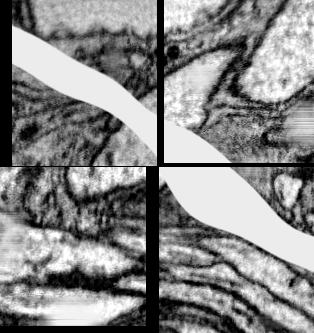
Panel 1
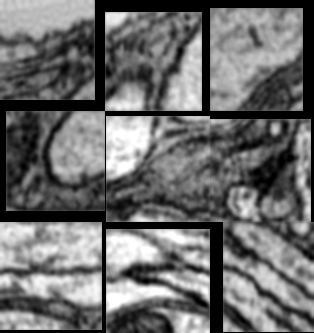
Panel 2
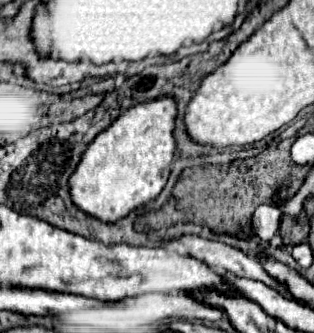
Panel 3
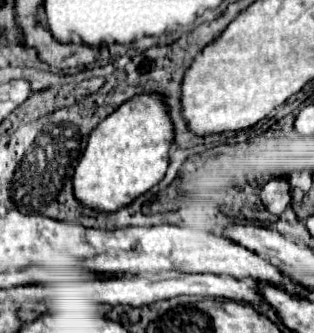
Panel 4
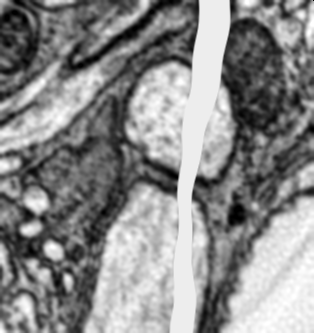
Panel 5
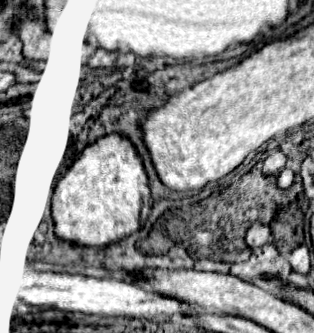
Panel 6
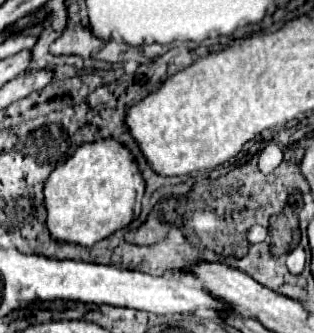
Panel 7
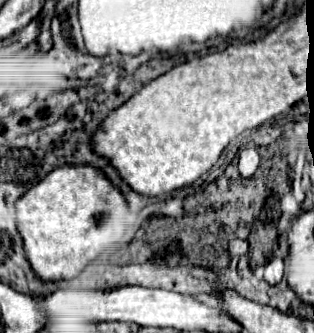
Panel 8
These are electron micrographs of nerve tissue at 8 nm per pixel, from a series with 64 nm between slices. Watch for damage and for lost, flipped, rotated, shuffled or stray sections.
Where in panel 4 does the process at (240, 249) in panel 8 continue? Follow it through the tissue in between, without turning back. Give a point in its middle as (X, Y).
(277, 194)

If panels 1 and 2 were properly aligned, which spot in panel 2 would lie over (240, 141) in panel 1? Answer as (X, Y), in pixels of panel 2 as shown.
(192, 162)

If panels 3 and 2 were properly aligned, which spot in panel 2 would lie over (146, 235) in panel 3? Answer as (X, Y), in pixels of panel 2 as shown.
(117, 213)

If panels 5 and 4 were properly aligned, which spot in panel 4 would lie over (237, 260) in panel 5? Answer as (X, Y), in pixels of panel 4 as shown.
(177, 32)

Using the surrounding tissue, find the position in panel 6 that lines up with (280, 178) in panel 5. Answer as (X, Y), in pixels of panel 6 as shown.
(88, 78)

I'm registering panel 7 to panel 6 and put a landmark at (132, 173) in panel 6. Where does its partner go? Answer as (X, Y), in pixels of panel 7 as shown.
(129, 166)

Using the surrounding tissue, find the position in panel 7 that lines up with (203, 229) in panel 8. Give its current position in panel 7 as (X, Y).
(220, 216)

